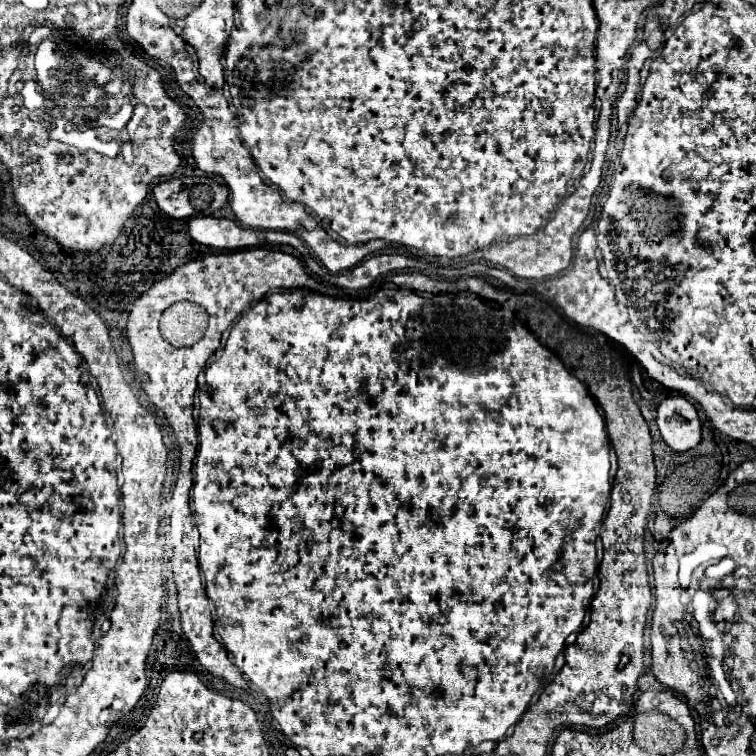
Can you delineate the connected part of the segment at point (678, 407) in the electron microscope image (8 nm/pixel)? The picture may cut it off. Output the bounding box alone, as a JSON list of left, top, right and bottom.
[656,397,700,451]

